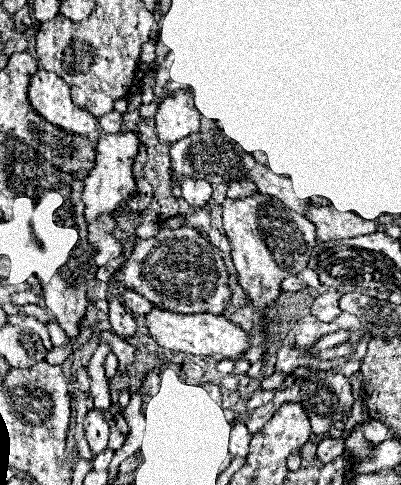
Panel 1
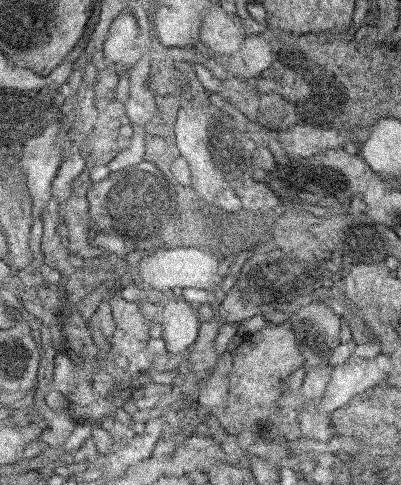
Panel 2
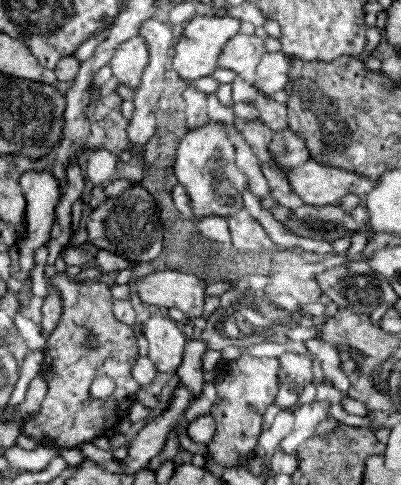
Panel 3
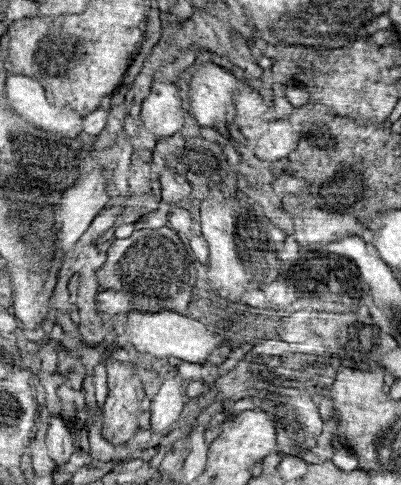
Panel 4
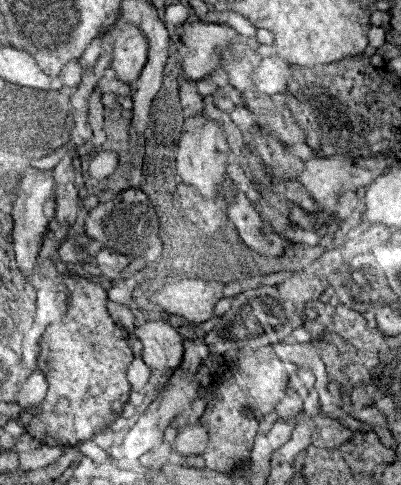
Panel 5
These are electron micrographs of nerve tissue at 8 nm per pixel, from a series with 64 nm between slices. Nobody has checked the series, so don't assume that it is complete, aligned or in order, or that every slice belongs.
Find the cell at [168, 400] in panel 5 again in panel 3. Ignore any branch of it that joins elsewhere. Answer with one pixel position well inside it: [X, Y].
[151, 440]

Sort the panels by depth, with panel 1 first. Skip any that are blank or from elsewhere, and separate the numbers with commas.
1, 4, 2, 3, 5

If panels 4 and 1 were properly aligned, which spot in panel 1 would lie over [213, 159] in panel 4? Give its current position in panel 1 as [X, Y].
[230, 150]

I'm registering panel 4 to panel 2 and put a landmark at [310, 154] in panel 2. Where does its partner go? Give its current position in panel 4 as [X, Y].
[329, 242]

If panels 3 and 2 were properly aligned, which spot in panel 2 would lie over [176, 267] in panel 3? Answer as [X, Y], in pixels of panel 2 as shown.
[190, 244]

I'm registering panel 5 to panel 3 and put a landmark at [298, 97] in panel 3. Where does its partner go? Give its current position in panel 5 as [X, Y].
[294, 99]

